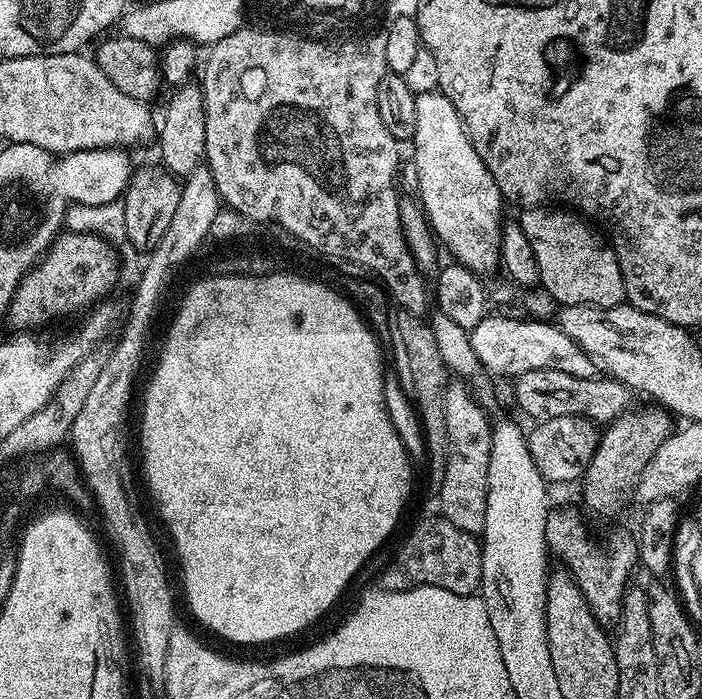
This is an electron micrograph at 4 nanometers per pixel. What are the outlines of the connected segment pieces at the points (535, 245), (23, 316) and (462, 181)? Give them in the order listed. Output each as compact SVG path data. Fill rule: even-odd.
M560 206L526 208L519 214L518 222L526 230L526 238L530 238L534 258L538 258L540 284L554 296L557 305L593 304L596 308L609 308L625 303L618 258L603 239L600 241L592 233L593 225L587 219Z
M61 231L60 235L52 241L47 252L41 256L39 262L20 279L16 287L14 298L8 307L6 323L17 333L24 334L29 330L40 330L43 324L51 320L60 320L63 316L72 316L75 312L84 314L93 306L101 303L104 296L116 284L120 276L120 260L116 257L117 249L104 240L101 236L95 236L93 232L69 232Z
M435 90L417 95L416 133L410 144L411 147L416 147L414 163L417 168L417 182L414 186L417 191L420 190L418 200L436 238L456 255L453 256L455 263L465 264L472 272L485 274L484 272L492 272L495 268L499 269L506 201L501 196L490 170L486 170L482 158L478 158L458 110L454 110L450 98L446 98L443 92Z

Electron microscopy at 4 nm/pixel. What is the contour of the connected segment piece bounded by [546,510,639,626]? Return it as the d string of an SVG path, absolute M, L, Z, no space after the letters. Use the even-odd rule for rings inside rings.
M566 510L549 513L546 538L549 551L566 562L569 575L582 590L596 620L605 626L617 623L624 591L630 582L628 578L639 561L637 539L620 530L613 534L608 546L600 546L589 538L583 520L576 513Z

